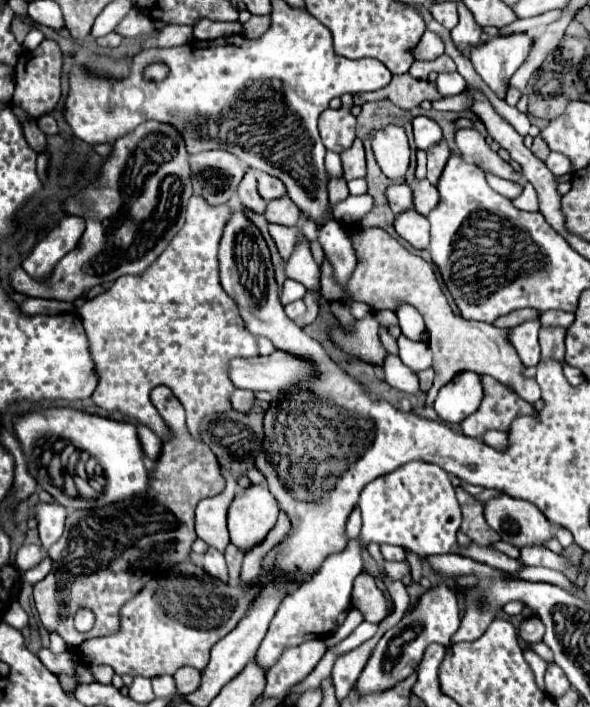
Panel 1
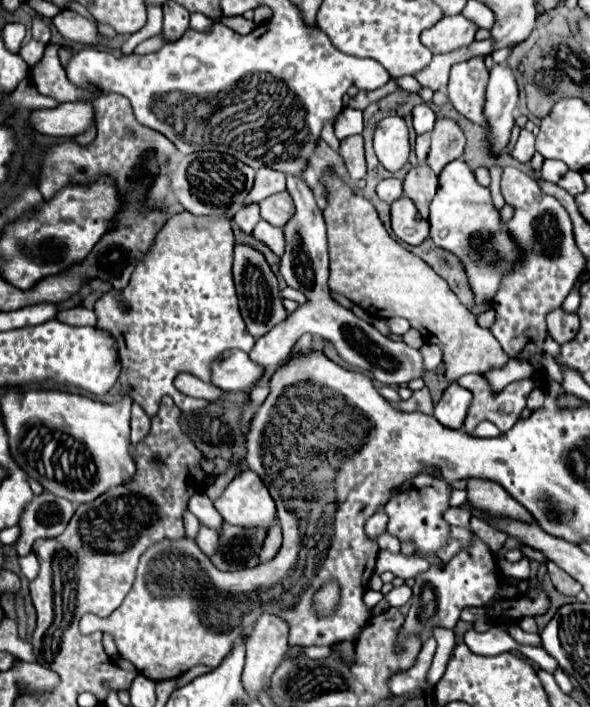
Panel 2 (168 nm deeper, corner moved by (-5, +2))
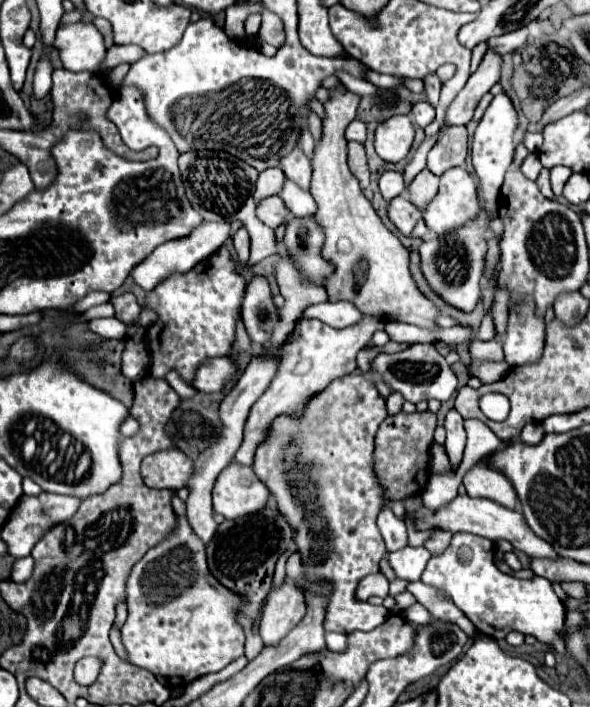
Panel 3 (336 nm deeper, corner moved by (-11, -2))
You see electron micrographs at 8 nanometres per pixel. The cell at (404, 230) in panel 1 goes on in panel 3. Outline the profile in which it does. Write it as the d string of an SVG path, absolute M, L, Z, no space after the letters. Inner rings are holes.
M397 196L387 204L387 216L395 228L409 238L425 238L427 226L423 224L421 210L415 208L407 198Z

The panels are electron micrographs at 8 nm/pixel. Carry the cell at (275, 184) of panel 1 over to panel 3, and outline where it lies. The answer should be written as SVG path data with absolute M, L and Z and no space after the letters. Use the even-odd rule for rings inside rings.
M267 168L263 172L259 172L257 178L257 190L255 190L255 202L271 196L271 194L279 194L281 186L283 186L283 172L281 168Z

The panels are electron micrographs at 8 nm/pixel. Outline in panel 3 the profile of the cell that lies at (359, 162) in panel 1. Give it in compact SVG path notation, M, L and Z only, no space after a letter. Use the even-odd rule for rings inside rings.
M349 142L349 168L353 176L359 180L361 188L365 190L369 186L369 168L365 158L365 148L359 142Z

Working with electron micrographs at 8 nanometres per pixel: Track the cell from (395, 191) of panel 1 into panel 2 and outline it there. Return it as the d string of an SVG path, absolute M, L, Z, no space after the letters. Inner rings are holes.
M387 178L387 180L381 180L381 184L377 186L377 194L379 198L383 198L387 204L393 204L395 200L399 200L403 196L403 188L401 188L401 180L397 178Z

